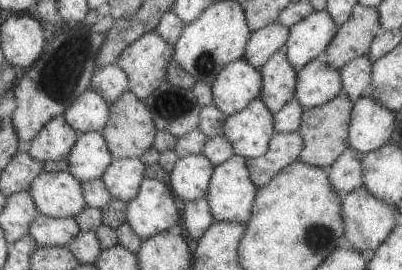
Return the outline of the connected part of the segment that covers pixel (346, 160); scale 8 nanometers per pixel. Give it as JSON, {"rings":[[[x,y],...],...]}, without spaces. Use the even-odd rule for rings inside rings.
{"rings":[[[346,148],[336,161],[325,170],[326,179],[336,195],[346,195],[349,191],[362,185],[360,163],[364,153]]]}

